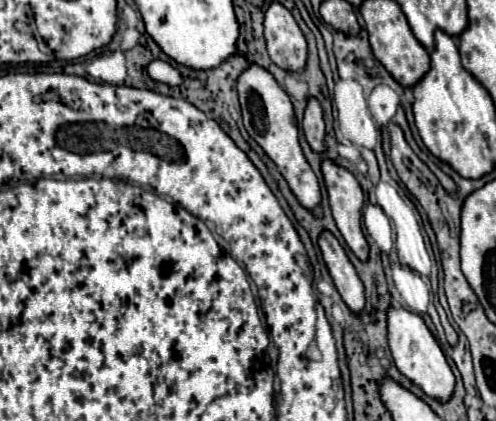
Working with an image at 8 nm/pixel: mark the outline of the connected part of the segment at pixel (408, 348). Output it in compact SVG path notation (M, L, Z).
M393 306L389 308L387 324L389 324L389 348L391 348L397 370L401 370L403 376L407 376L415 386L419 386L433 400L439 400L443 404L449 402L455 390L455 374L451 366L447 364L447 358L443 350L439 348L437 340L433 338L427 324L423 322L423 318L413 312Z

